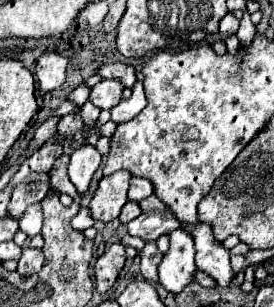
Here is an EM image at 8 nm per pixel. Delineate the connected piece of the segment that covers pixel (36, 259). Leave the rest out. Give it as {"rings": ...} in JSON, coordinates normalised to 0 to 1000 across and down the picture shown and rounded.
{"rings":[[[88,808],[80,814],[80,834],[66,847],[66,886],[73,893],[131,893],[161,860],[161,827],[153,814],[131,814],[131,808]]]}

